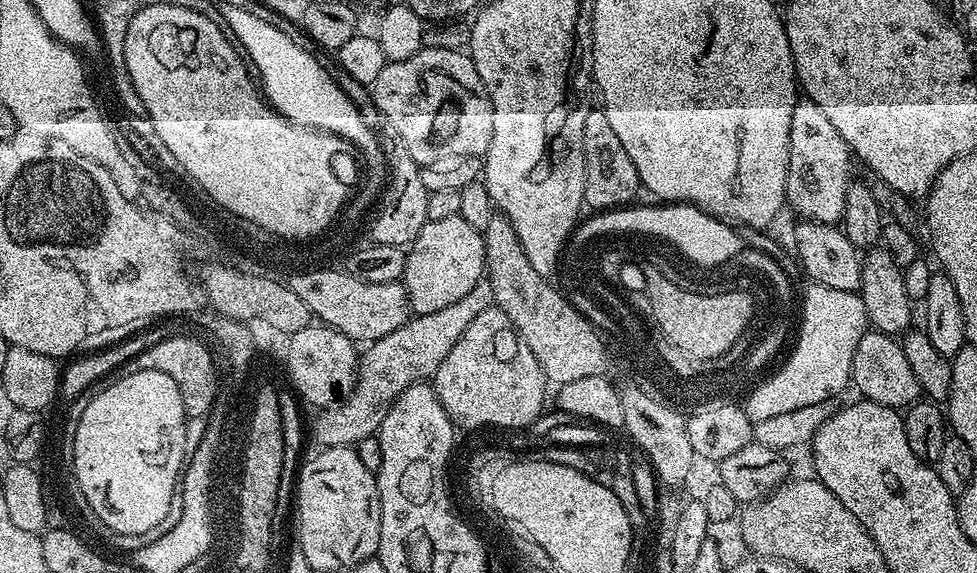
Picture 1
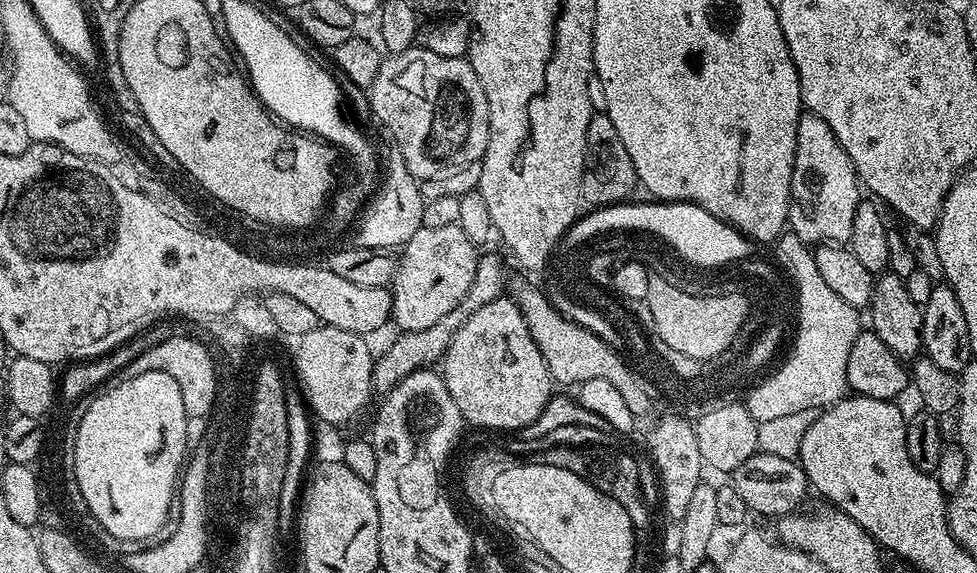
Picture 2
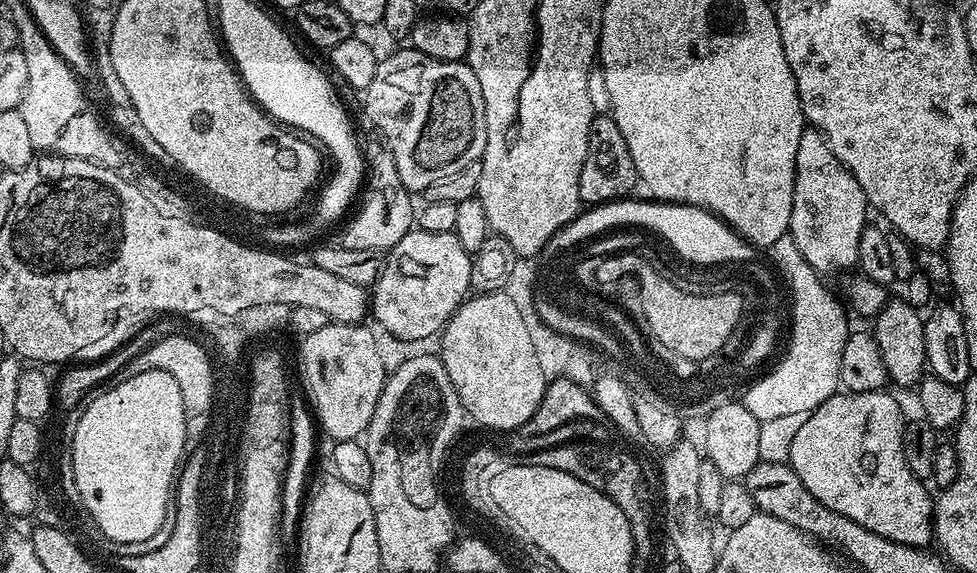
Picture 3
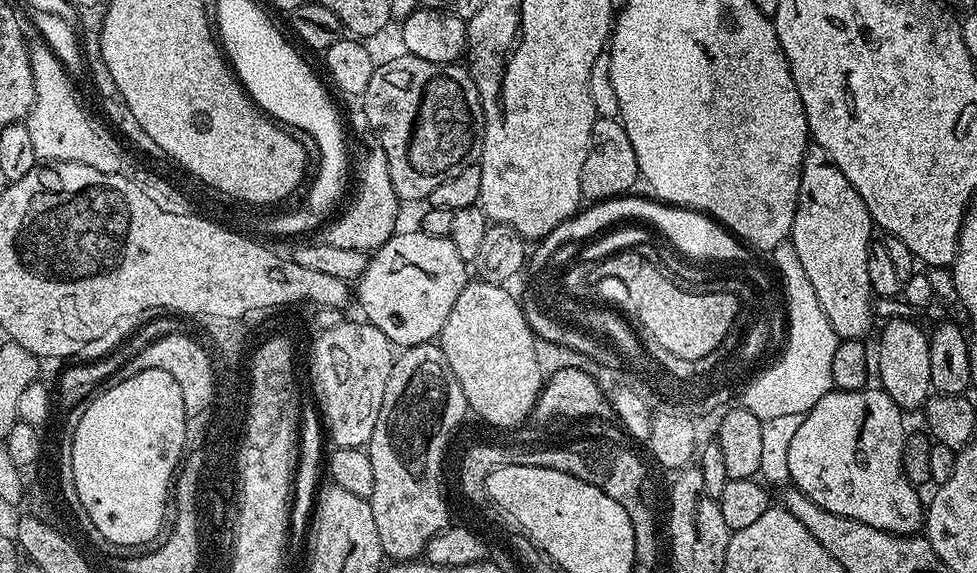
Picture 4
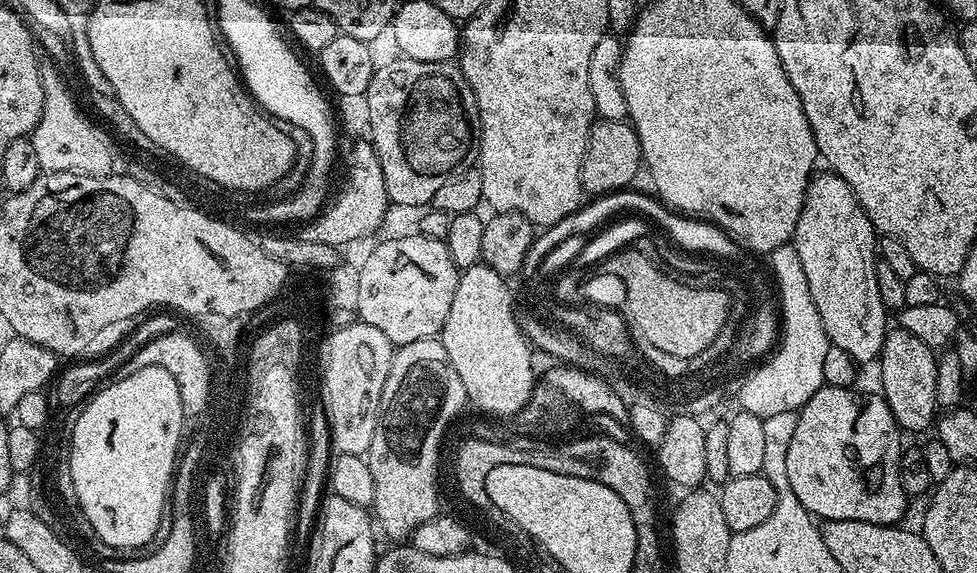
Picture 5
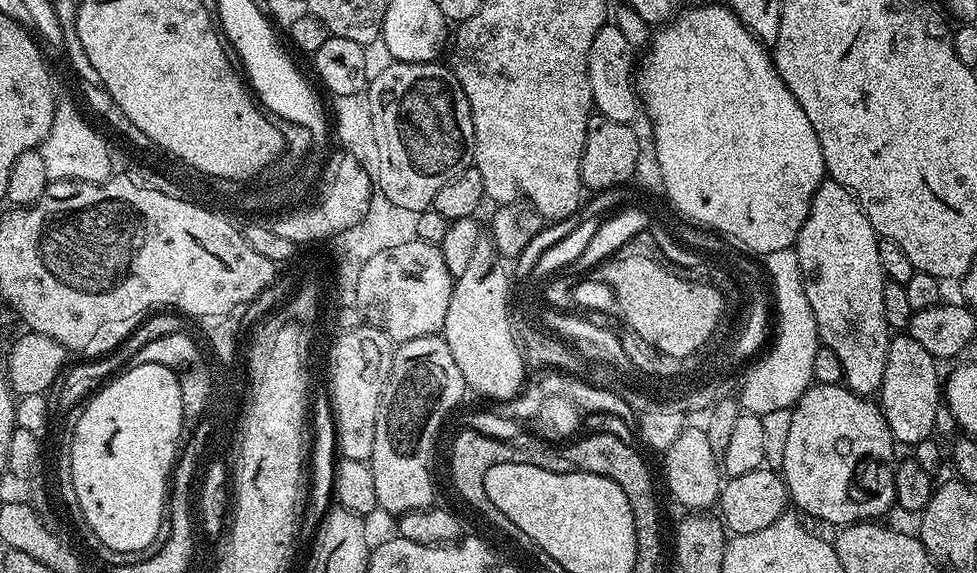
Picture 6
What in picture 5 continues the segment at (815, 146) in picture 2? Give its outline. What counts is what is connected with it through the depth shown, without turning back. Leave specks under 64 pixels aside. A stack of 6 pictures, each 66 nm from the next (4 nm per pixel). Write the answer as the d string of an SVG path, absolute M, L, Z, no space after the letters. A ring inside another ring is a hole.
M817 171L808 182L802 214L798 214L798 226L791 243L795 245L799 261L805 270L806 285L810 286L810 298L822 318L829 345L838 350L846 350L846 354L850 354L850 358L854 358L857 365L864 366L879 357L884 345L884 334L890 327L889 313L878 294L878 233L872 227L863 206L856 201L854 190L849 184L835 172L823 171Z

